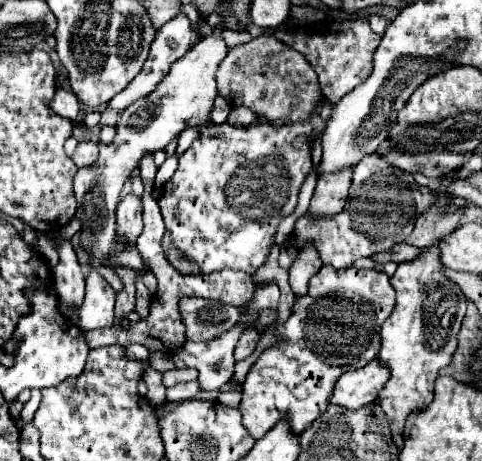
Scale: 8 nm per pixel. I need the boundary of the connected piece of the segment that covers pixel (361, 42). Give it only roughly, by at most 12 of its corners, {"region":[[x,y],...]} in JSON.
{"region":[[366,17],[276,29],[338,103],[372,71]]}

